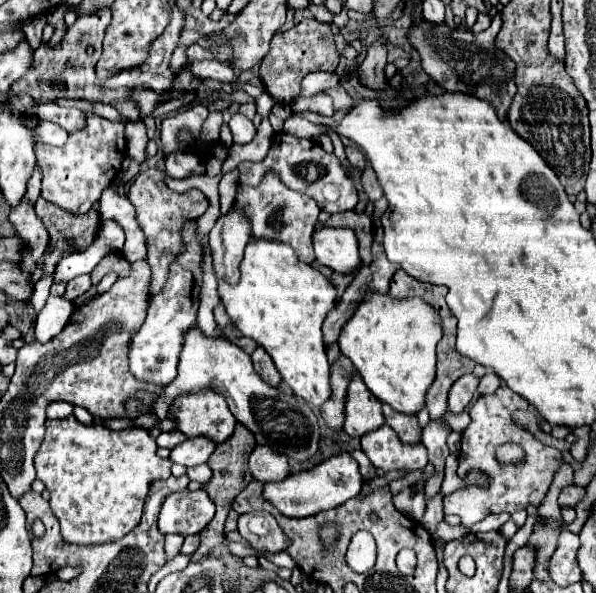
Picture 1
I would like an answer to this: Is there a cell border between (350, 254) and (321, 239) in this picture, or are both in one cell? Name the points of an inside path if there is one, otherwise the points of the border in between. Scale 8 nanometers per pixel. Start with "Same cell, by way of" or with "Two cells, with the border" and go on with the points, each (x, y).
Same cell, by way of (329, 240)

